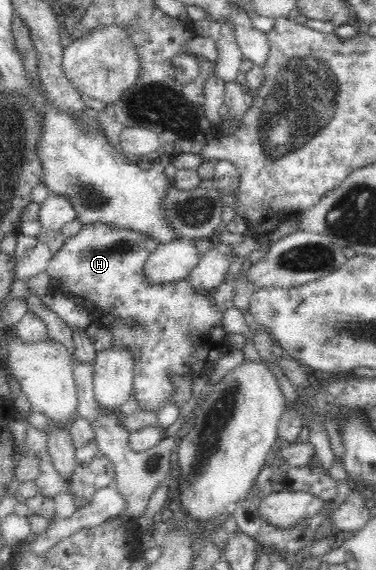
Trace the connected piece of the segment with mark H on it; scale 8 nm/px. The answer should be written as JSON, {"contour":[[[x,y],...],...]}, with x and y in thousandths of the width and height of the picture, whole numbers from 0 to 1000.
{"contour":[[[266,389],[223,393],[202,412],[176,418],[144,440],[117,475],[138,493],[133,512],[138,518],[160,512],[191,526],[199,539],[223,540],[234,551],[255,553],[253,563],[266,565],[285,551],[301,558],[290,568],[274,570],[295,586],[293,611],[340,614],[351,625],[348,700],[364,709],[367,719],[410,725],[457,705],[465,682],[452,668],[457,658],[481,658],[508,667],[521,658],[556,658],[580,632],[620,612],[604,600],[606,586],[590,567],[593,546],[577,540],[566,523],[574,504],[559,507],[553,514],[540,514],[521,511],[497,488],[452,496],[388,493],[388,458],[423,430],[423,423],[402,412],[359,402]]]}

